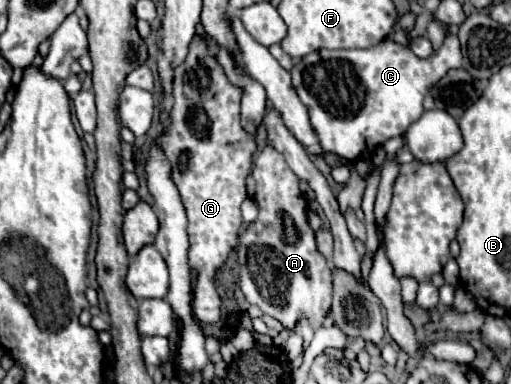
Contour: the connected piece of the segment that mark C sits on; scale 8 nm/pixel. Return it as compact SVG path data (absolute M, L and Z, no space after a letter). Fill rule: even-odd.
M448 34L442 48L432 54L428 60L420 60L414 56L410 48L396 44L386 38L380 44L366 50L318 50L304 56L292 68L292 86L300 98L300 102L310 112L312 128L318 132L320 144L324 152L334 152L346 160L364 158L368 160L378 146L394 136L404 136L408 126L416 122L424 108L422 100L426 92L452 68L462 66L462 50L458 42L458 34Z

